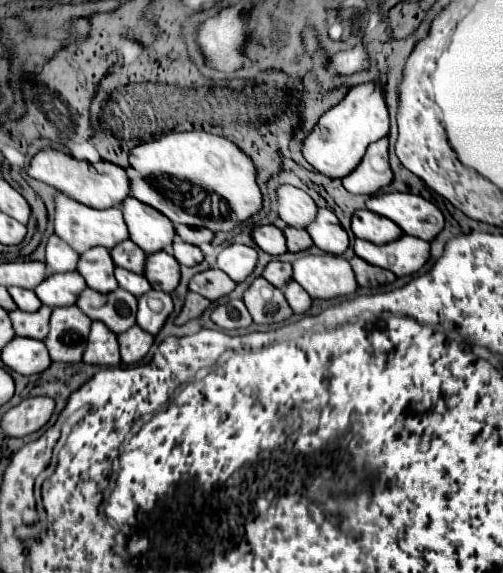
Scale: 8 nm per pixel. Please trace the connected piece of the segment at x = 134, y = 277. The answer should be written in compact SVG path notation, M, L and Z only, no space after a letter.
M116 267L116 269L114 269L114 275L116 275L118 285L120 285L122 289L134 293L134 297L140 297L140 295L144 295L146 291L150 291L150 283L146 281L144 275L130 273L130 271L122 269L122 267Z

